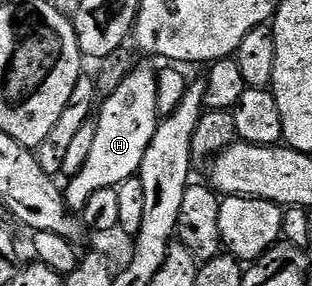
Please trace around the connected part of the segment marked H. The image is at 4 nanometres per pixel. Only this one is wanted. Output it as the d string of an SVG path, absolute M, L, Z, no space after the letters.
M152 69L133 70L114 88L113 95L105 103L100 103L95 118L97 131L91 144L91 156L87 156L87 164L83 164L81 171L68 179L69 187L66 185L63 190L65 204L70 210L80 212L84 210L87 200L95 196L95 192L119 187L128 178L138 177L143 156L157 131L159 115L155 104L156 91L157 76Z

